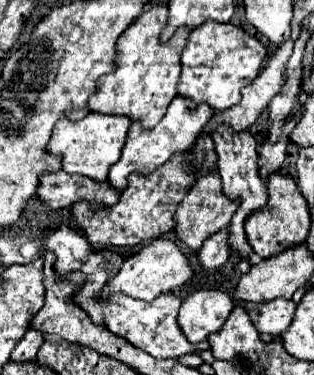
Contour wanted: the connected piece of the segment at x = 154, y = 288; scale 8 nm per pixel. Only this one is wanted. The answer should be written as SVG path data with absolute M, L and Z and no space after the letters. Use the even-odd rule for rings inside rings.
M155 238L149 244L145 244L137 254L129 256L123 262L121 270L117 272L117 276L113 280L109 280L103 294L109 296L113 292L123 292L127 296L151 302L159 294L171 292L173 288L183 286L185 282L191 280L191 276L193 276L193 268L191 268L189 258L181 250L181 246L175 240L169 240L169 238Z

